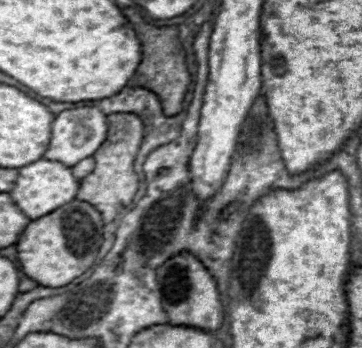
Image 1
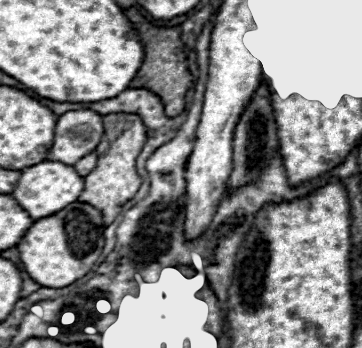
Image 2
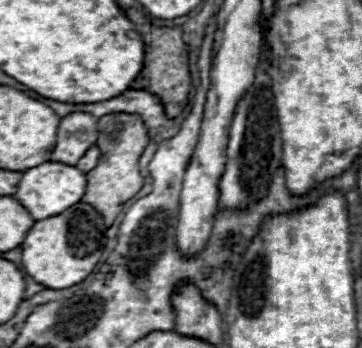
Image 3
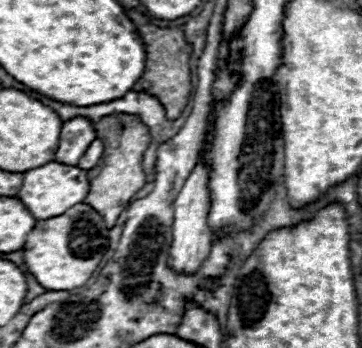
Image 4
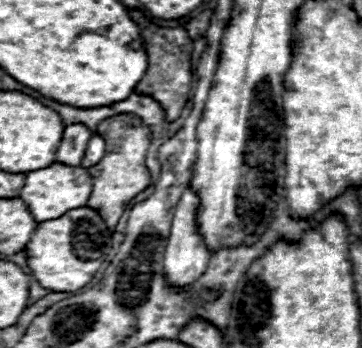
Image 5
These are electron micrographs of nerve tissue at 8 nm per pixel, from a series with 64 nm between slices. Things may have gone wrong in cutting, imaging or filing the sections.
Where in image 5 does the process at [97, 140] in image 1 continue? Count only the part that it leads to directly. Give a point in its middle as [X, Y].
[76, 137]

